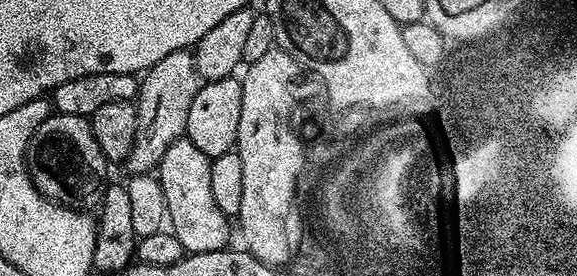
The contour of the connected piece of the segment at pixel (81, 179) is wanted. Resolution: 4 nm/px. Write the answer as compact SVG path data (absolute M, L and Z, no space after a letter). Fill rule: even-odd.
M52 112L51 117L37 127L33 139L27 144L27 169L31 173L31 182L51 201L63 205L66 209L94 210L102 202L103 190L109 181L107 168L109 162L101 147L97 147L97 139L93 139L91 122L81 115Z

